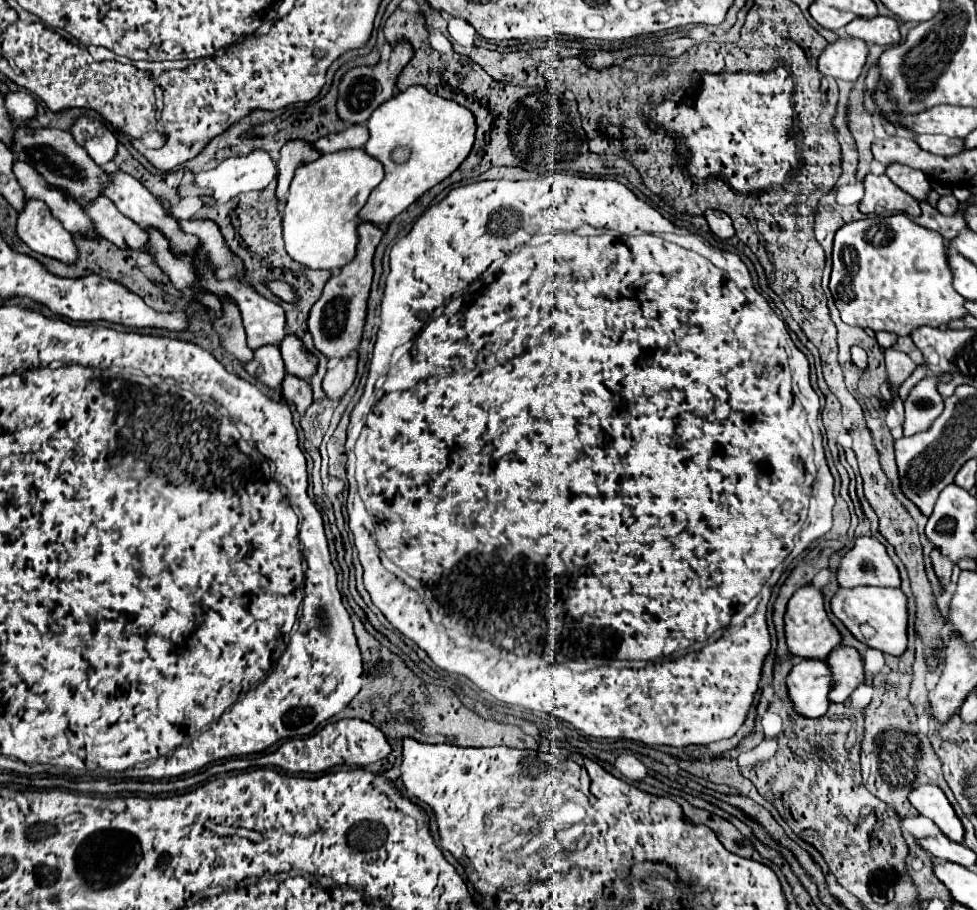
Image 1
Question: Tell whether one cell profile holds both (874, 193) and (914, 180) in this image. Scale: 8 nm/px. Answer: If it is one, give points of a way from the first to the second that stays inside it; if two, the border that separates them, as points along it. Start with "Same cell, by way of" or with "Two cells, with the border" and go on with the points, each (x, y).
Two cells, with the border (885, 174), (897, 187), (900, 187), (905, 193), (908, 193), (920, 202)

